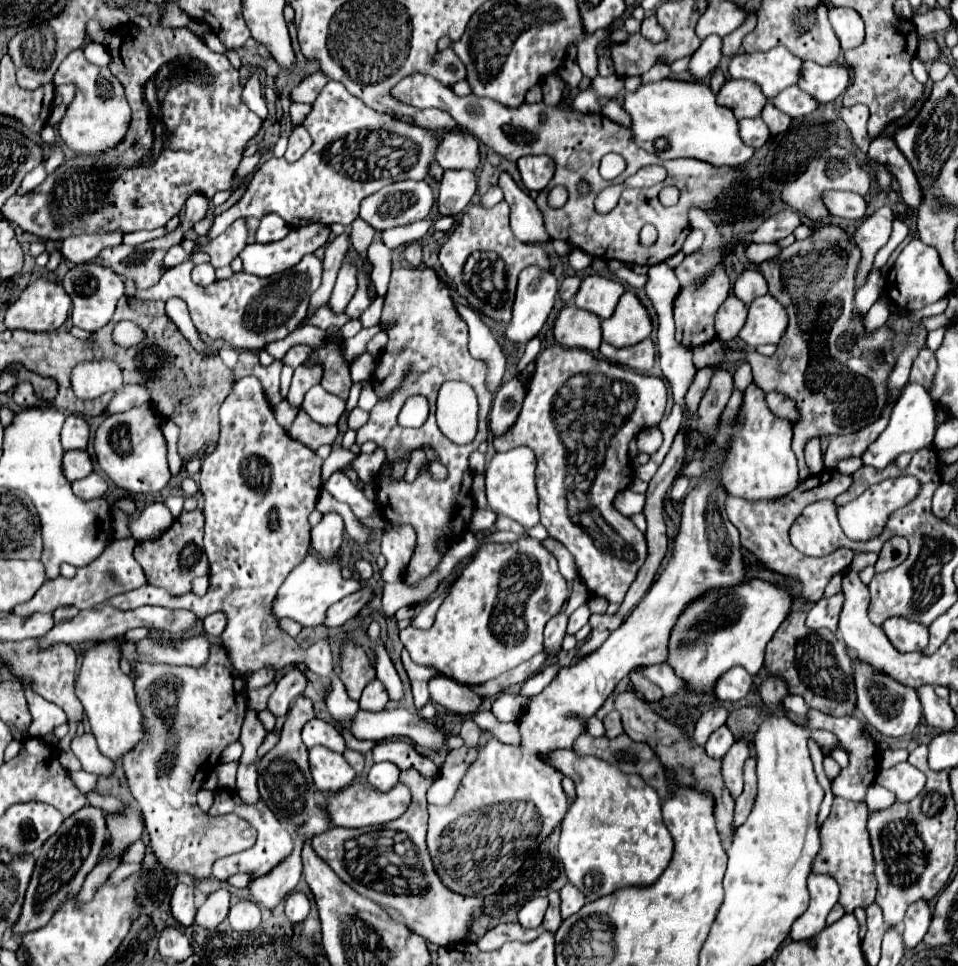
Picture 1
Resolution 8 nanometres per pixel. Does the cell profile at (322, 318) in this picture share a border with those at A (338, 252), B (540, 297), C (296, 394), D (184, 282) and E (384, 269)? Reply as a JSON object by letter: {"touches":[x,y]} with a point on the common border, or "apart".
{"A":{"touches":[317,307]},"B":"apart","C":"apart","D":{"touches":[302,319]},"E":"apart"}

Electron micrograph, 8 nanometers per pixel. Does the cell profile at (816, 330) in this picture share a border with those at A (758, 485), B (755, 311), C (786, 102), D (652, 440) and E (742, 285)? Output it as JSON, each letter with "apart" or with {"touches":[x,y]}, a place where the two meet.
{"A":{"touches":[794,452]},"B":{"touches":[786,314]},"C":"apart","D":"apart","E":{"touches":[764,278]}}

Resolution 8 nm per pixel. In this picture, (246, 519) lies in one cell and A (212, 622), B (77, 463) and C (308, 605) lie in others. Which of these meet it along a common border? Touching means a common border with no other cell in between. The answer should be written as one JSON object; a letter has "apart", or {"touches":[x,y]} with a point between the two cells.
{"A":{"touches":[224,615]},"B":"apart","C":{"touches":[281,585]}}

